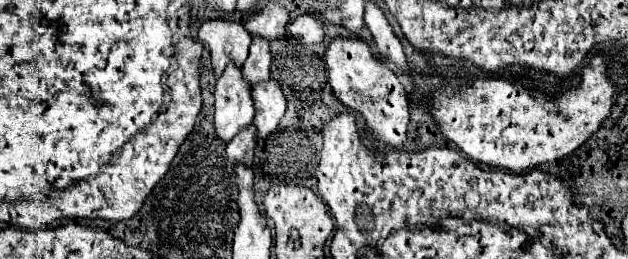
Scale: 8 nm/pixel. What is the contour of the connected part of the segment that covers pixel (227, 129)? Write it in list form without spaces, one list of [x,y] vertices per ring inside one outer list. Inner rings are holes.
[[[229,64],[215,86],[215,136],[221,142],[231,142],[247,124],[253,122],[255,108],[251,100],[251,88],[243,80],[237,66]]]

